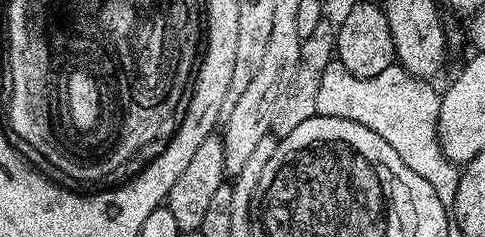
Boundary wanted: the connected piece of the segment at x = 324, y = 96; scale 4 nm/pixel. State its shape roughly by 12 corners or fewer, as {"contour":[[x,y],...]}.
{"contour":[[330,60],[318,114],[383,136],[449,208],[461,170],[437,141],[441,94],[400,64]]}

